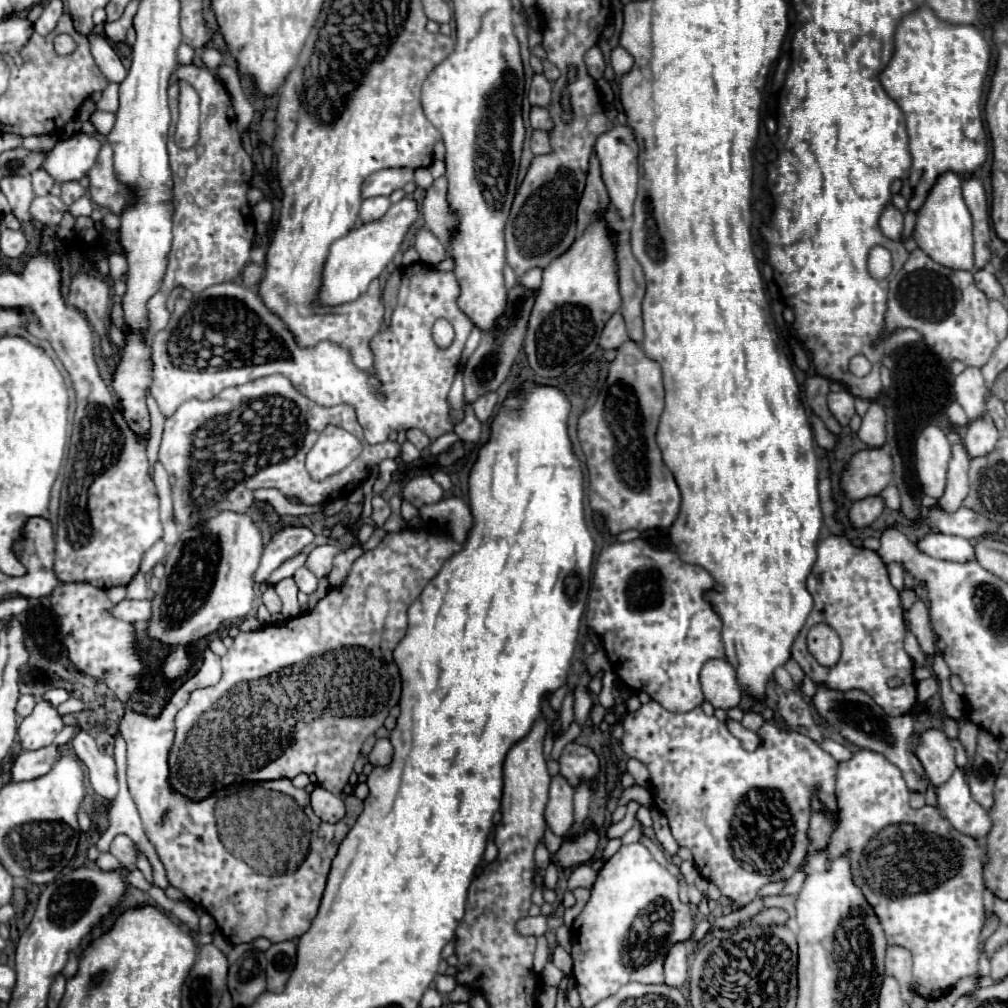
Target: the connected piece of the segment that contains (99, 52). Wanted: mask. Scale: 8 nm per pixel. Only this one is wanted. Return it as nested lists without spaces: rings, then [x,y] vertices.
[[[91,33],[89,35],[89,43],[91,43],[91,53],[95,57],[95,63],[99,65],[99,69],[103,71],[103,75],[109,81],[121,83],[127,75],[127,69],[121,61],[121,55],[117,53],[117,49],[107,41],[107,37]]]

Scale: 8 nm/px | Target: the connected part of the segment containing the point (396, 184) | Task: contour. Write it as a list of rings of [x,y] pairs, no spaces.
[[[381,169],[365,179],[361,187],[361,197],[389,197],[395,189],[403,189],[409,181],[413,181],[413,169]]]

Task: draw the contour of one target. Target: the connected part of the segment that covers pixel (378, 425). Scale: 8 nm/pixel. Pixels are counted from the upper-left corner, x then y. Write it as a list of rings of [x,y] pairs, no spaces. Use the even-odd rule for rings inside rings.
[[[413,263],[403,269],[403,279],[397,295],[397,307],[393,311],[391,325],[385,331],[379,331],[371,341],[369,349],[373,353],[373,369],[379,379],[379,387],[369,385],[369,373],[363,373],[353,361],[351,351],[343,349],[341,345],[335,345],[331,341],[321,341],[313,347],[301,347],[295,341],[295,335],[287,329],[283,319],[275,315],[263,299],[251,291],[245,285],[239,283],[221,283],[205,289],[199,295],[193,295],[191,301],[177,299],[175,311],[171,313],[171,319],[163,331],[159,331],[151,341],[151,395],[159,403],[159,409],[165,417],[173,415],[175,409],[185,403],[187,399],[211,399],[221,389],[231,385],[243,385],[249,381],[255,381],[259,377],[267,375],[285,375],[299,393],[313,399],[321,407],[333,407],[339,403],[349,403],[357,409],[357,419],[365,429],[367,443],[383,443],[387,441],[391,431],[407,431],[411,427],[417,427],[425,431],[431,439],[437,439],[439,435],[453,431],[453,425],[449,421],[449,405],[447,405],[447,393],[451,389],[451,383],[457,373],[459,355],[463,351],[463,345],[473,329],[473,323],[461,313],[457,307],[459,297],[459,285],[453,273],[441,273],[431,269],[427,263]],[[443,317],[447,319],[455,329],[455,341],[449,349],[439,349],[431,341],[431,327],[433,323]],[[191,355],[203,355],[201,363],[205,365],[191,365]],[[207,357],[221,357],[227,359],[229,365],[225,369],[219,367],[207,367]]]

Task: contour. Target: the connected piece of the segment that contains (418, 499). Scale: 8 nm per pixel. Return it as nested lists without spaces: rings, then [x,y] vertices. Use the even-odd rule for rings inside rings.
[[[423,475],[423,477],[415,477],[411,479],[405,489],[403,489],[403,497],[415,505],[415,507],[421,507],[425,503],[437,503],[441,497],[443,497],[443,489],[439,483],[435,483],[429,475]]]

